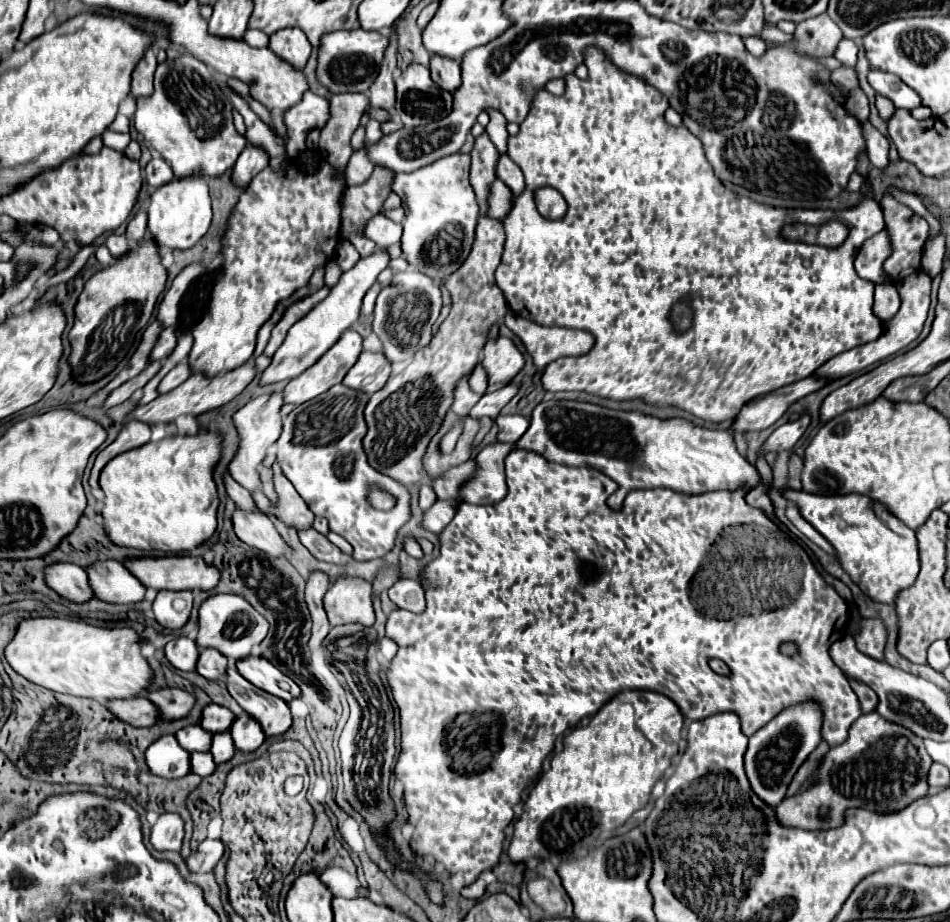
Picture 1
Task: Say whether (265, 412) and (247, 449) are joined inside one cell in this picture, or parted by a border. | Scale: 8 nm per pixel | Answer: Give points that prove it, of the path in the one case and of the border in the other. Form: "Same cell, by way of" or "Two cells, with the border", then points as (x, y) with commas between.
Same cell, by way of (263, 433)

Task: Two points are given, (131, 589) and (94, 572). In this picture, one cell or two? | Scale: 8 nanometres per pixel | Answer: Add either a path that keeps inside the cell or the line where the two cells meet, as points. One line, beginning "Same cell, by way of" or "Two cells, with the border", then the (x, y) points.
Same cell, by way of (110, 591)

